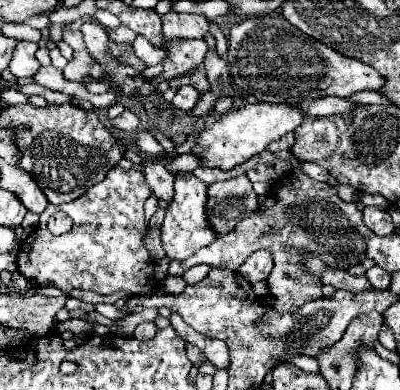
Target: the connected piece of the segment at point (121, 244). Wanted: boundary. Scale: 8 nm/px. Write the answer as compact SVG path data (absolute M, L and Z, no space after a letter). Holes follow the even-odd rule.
M115 168L107 178L87 190L75 202L63 206L47 206L41 214L39 226L21 242L17 254L17 270L31 282L41 286L53 284L63 292L69 288L83 288L99 294L129 292L131 296L151 294L159 282L153 276L153 260L147 254L143 236L147 224L143 218L143 204L153 194L141 170ZM57 210L71 216L73 226L63 236L53 236L47 230L47 220Z

